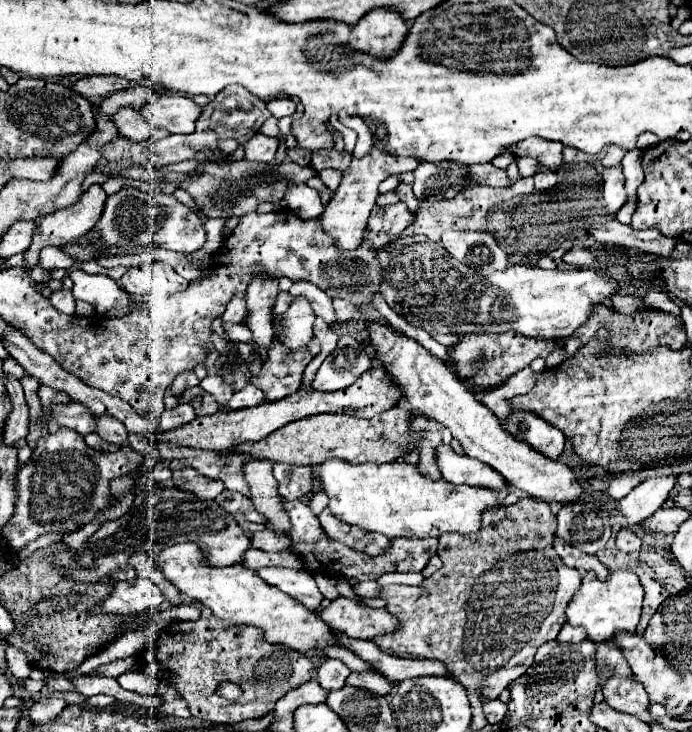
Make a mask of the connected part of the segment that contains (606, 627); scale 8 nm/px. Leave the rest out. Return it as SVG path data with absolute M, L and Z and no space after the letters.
M616 570L608 574L608 580L598 580L594 572L586 572L580 590L572 596L566 616L570 626L582 626L588 630L592 642L604 642L614 636L614 632L636 632L642 612L644 588L634 572Z

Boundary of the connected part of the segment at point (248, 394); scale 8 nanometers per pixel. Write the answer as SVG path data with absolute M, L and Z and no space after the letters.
M246 384L242 390L234 392L234 396L230 398L230 402L226 404L230 410L238 410L238 408L252 408L264 402L264 394L260 392L260 388Z

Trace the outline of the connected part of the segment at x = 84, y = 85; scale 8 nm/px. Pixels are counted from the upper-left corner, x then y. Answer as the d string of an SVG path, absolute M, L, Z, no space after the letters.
M86 76L74 84L74 90L86 98L104 98L106 94L126 88L128 88L128 80L116 76L92 76L92 78Z

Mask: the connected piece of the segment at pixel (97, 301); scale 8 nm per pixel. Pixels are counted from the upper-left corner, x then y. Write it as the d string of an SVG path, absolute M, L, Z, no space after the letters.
M74 270L70 272L70 278L74 282L74 298L92 304L98 314L124 316L128 314L128 308L132 308L132 300L126 290L122 290L118 282L106 274L86 274L82 270Z

